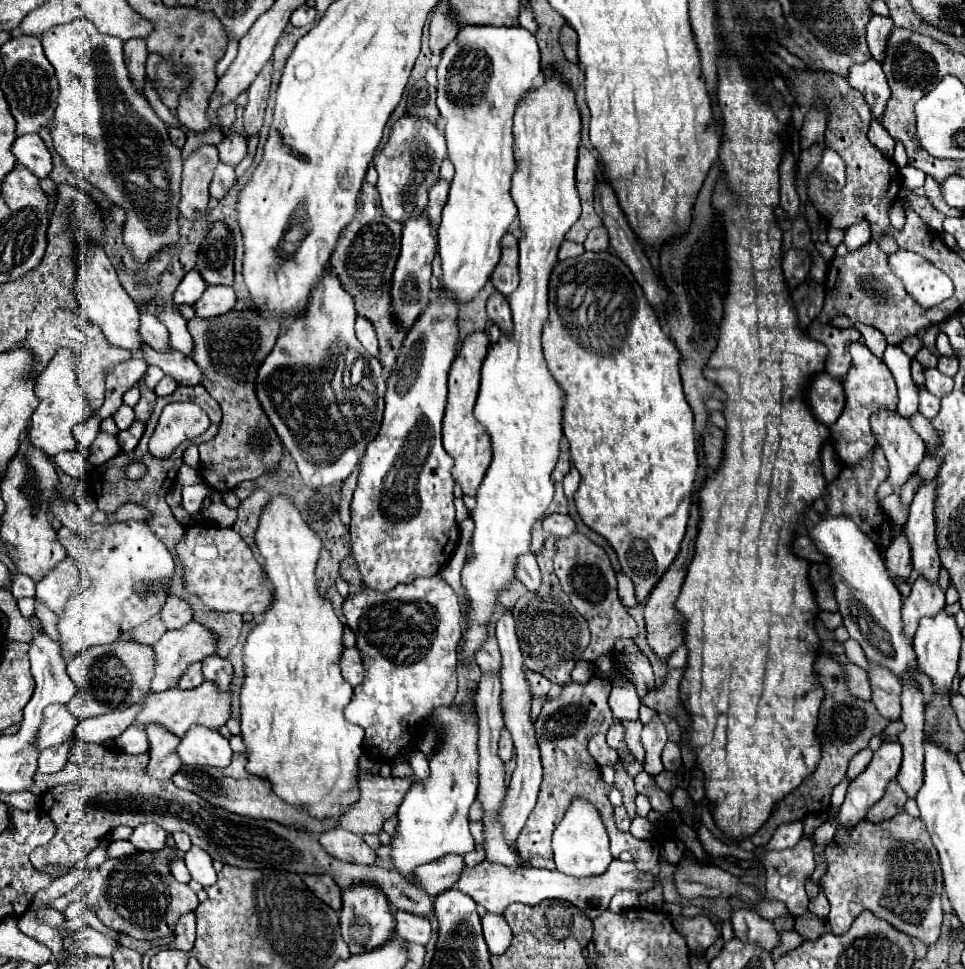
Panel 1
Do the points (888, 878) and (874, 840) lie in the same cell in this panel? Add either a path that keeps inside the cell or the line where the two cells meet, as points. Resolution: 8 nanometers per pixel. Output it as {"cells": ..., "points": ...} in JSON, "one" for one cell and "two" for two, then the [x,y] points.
{"cells":"one","points":[[877,861]]}

